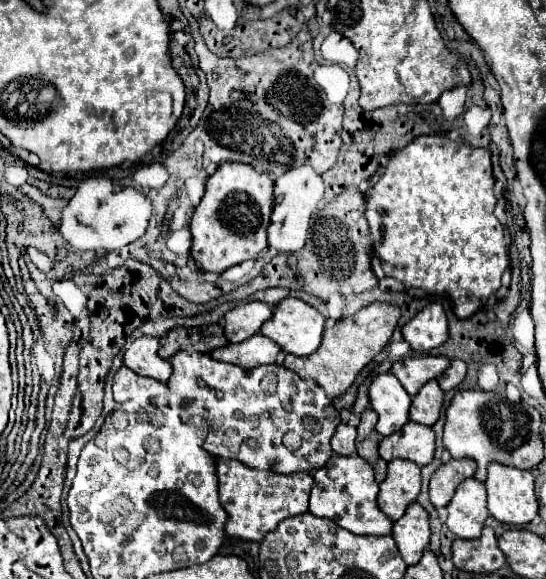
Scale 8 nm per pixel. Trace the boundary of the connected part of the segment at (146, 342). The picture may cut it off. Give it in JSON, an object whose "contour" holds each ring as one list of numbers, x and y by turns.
{"contour":[[138,337,124,353,124,365,132,369,134,373,140,373,144,377,158,379,162,383,168,381,172,375,170,361,162,359,158,355,160,339,156,337]]}

